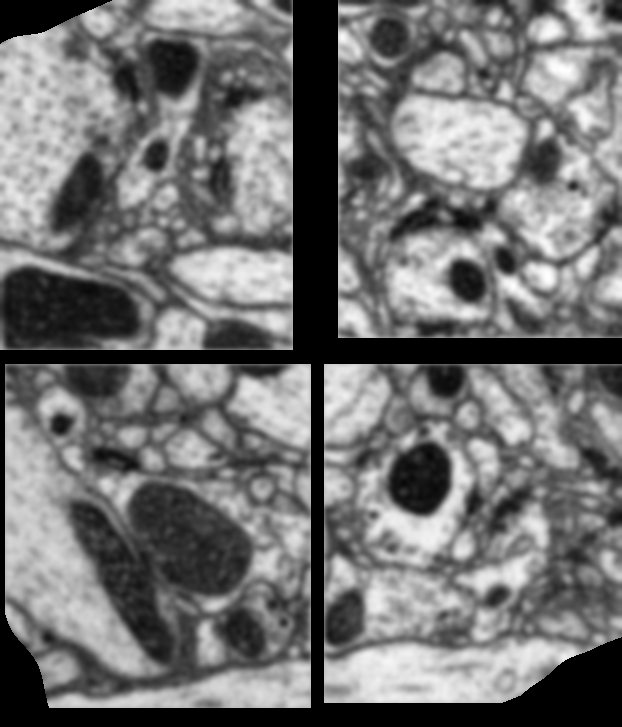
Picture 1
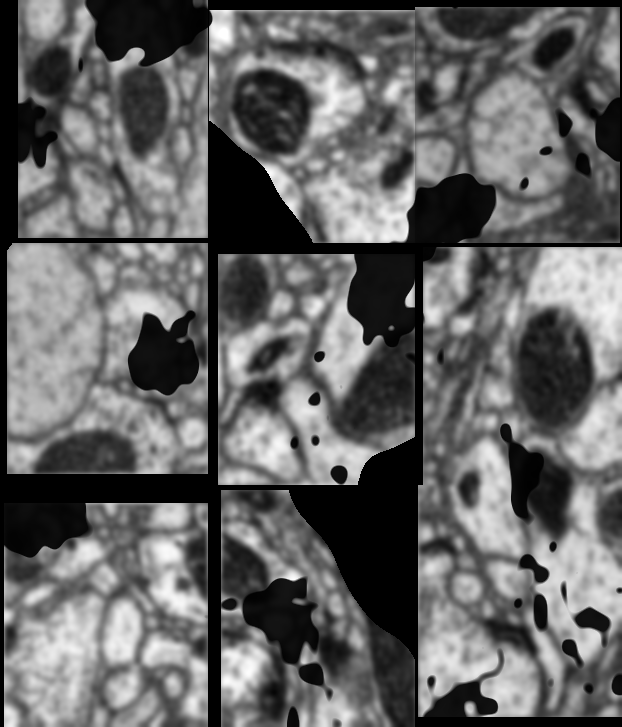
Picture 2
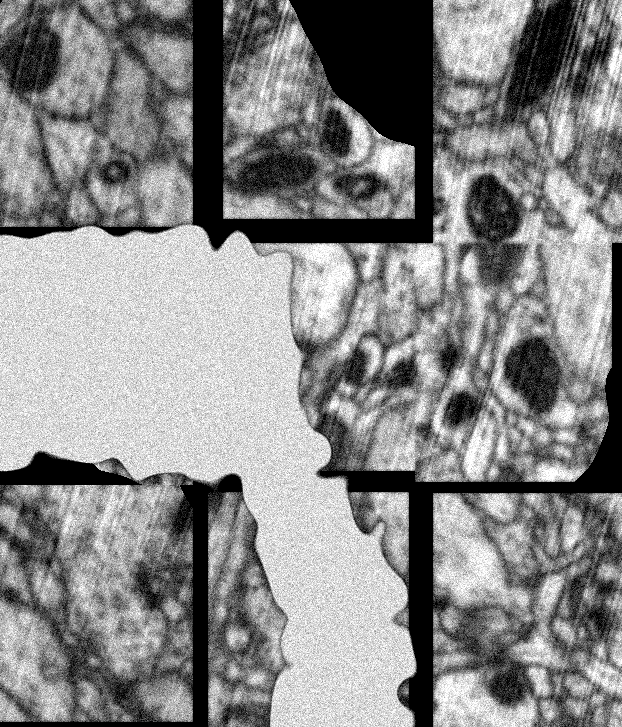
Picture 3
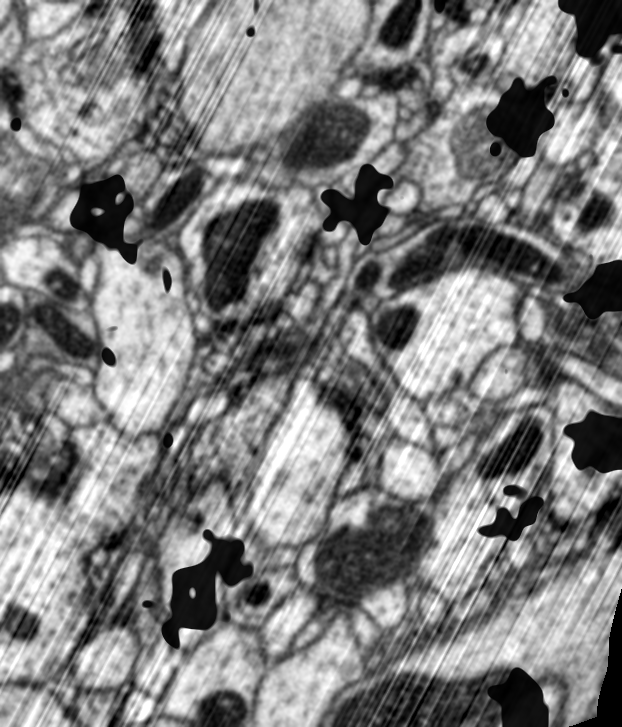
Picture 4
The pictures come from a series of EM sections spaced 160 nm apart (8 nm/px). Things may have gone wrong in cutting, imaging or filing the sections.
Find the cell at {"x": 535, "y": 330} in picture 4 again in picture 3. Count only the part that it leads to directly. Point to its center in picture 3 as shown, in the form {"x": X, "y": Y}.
{"x": 461, "y": 99}

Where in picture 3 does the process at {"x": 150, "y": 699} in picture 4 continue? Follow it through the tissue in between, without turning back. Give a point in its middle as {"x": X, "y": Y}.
{"x": 99, "y": 8}

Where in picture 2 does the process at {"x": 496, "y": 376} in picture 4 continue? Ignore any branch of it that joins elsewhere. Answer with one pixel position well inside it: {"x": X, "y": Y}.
{"x": 47, "y": 12}

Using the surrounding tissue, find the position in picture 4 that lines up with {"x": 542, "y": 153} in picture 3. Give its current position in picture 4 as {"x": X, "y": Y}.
{"x": 514, "y": 204}

